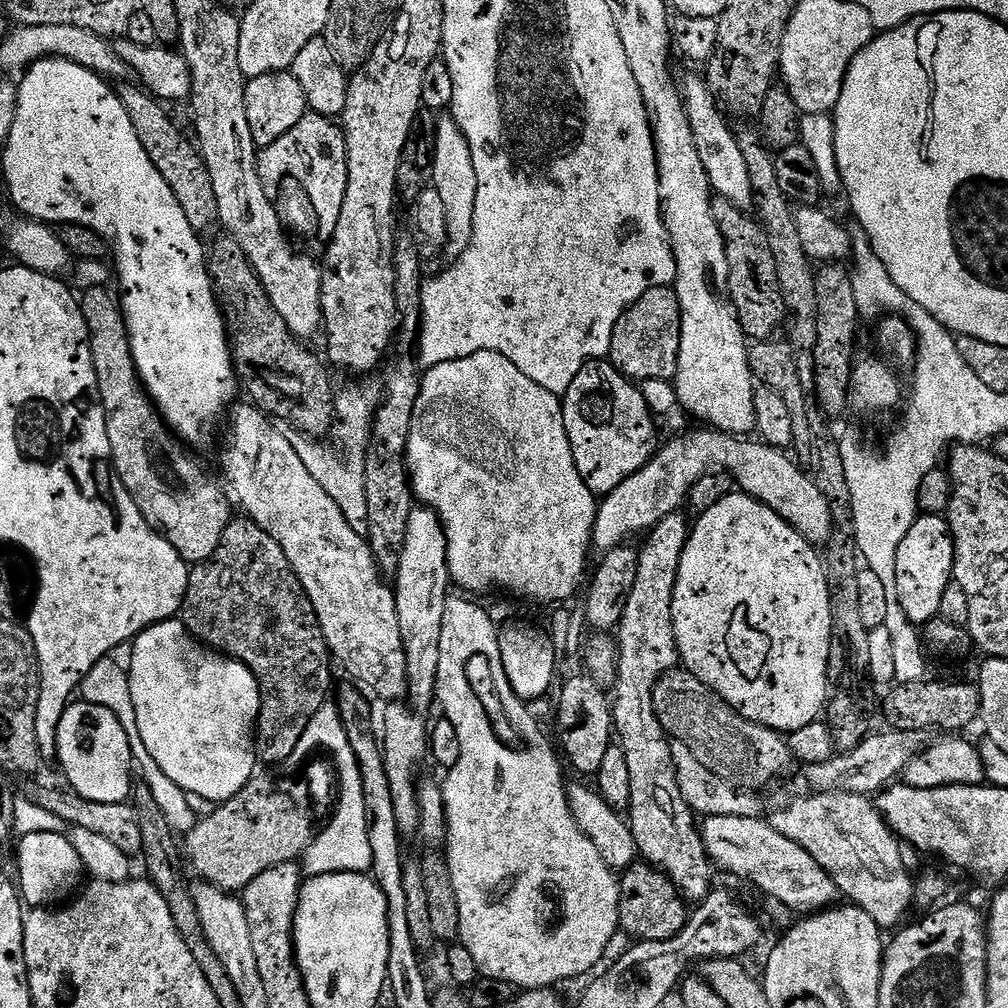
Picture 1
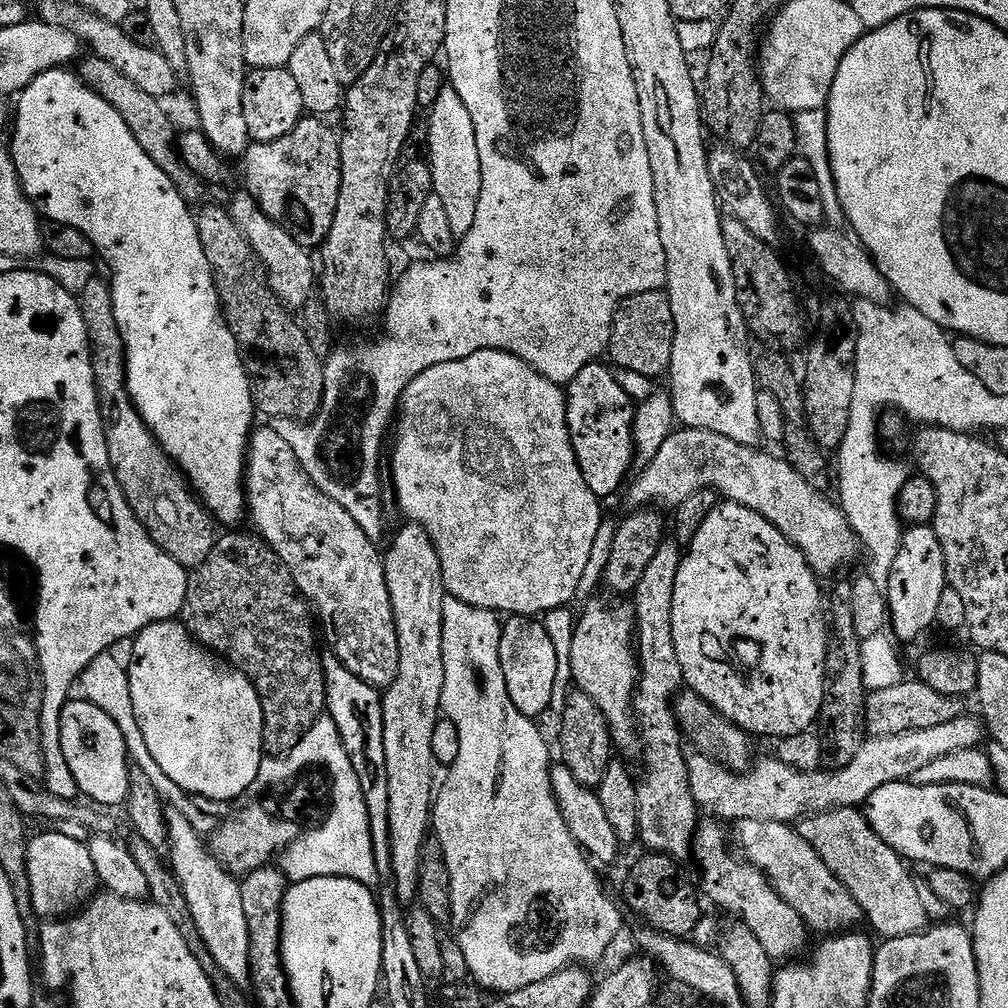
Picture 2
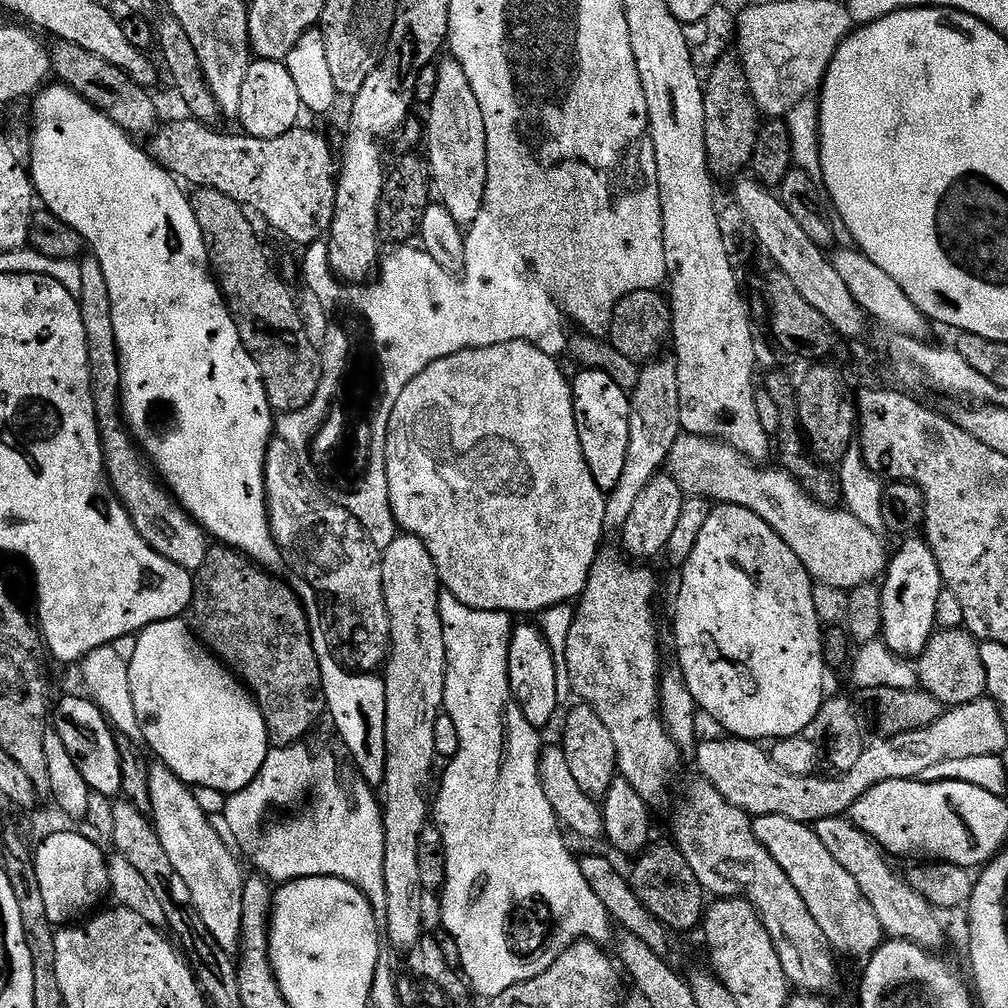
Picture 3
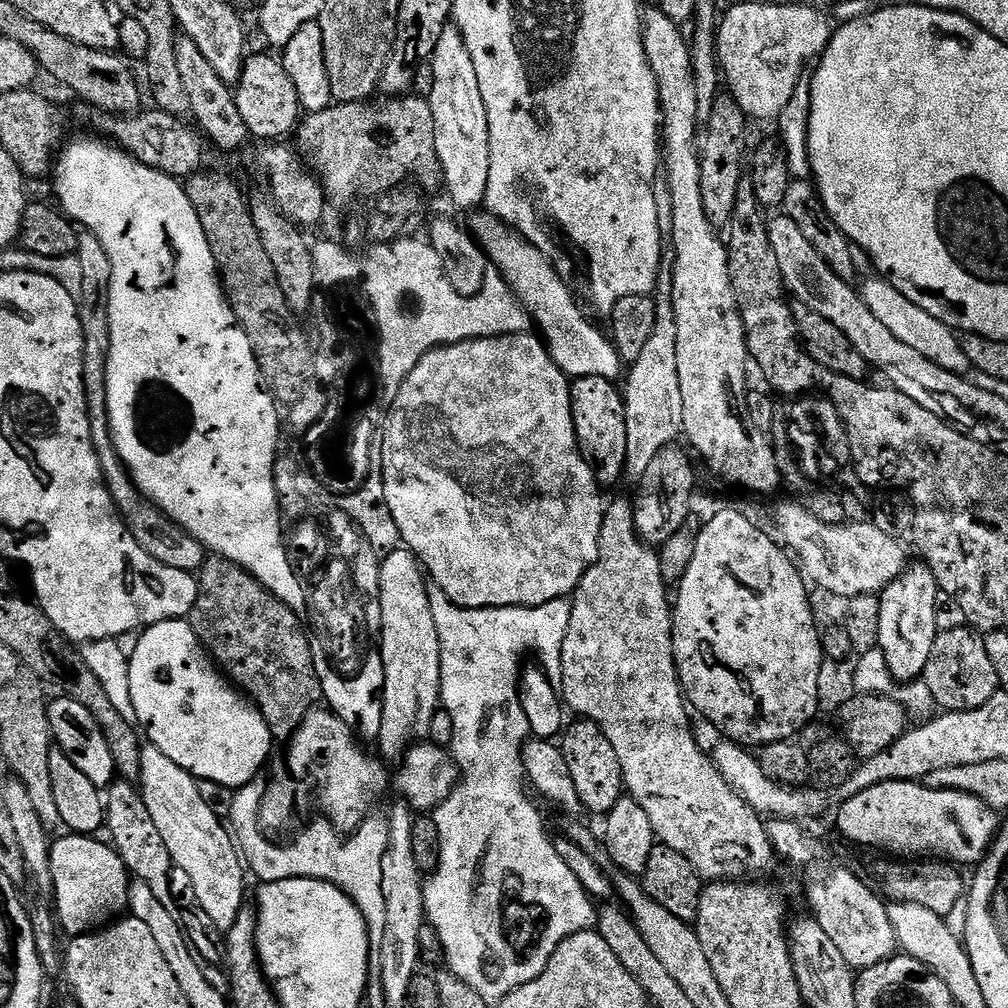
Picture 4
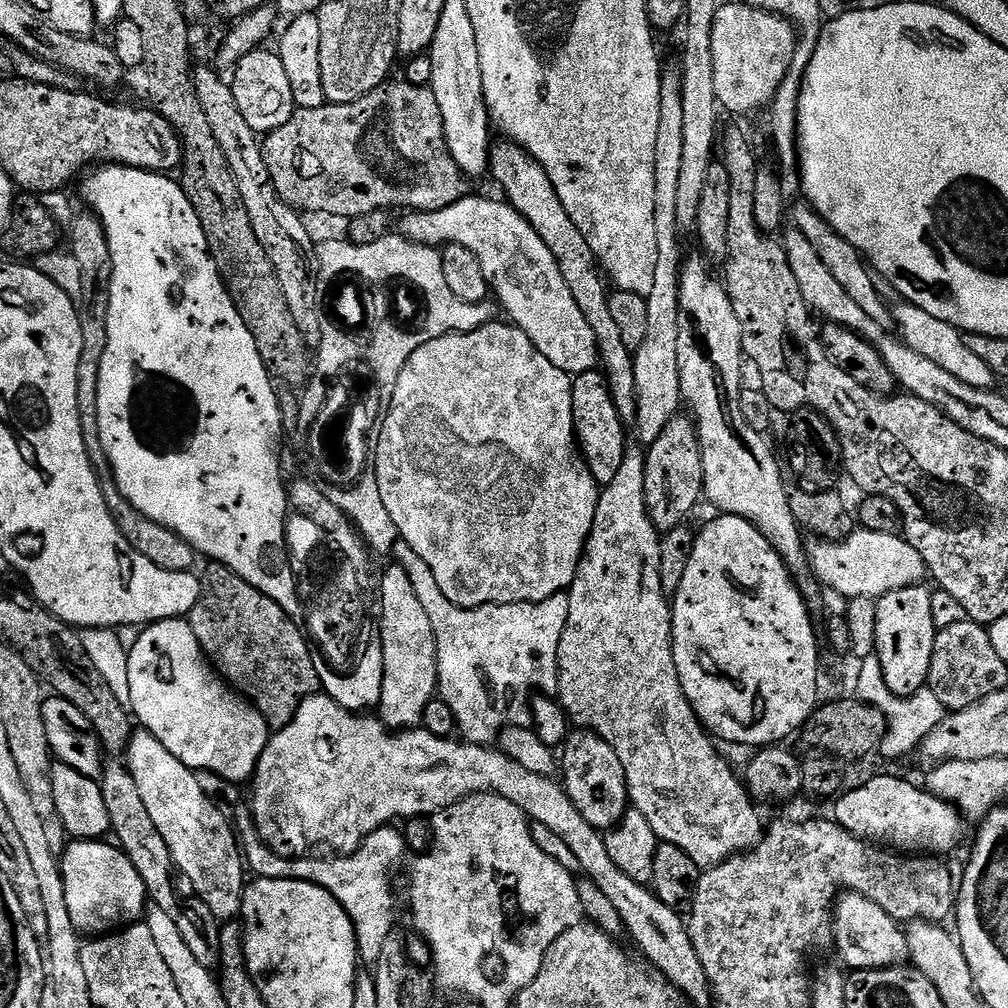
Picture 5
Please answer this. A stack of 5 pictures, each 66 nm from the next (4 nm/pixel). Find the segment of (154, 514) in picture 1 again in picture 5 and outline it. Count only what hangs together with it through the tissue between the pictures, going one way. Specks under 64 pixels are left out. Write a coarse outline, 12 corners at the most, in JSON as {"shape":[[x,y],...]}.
{"shape":[[99,216],[70,225],[82,273],[82,438],[126,542],[154,566],[191,572],[198,553],[116,485],[98,430],[112,259]]}

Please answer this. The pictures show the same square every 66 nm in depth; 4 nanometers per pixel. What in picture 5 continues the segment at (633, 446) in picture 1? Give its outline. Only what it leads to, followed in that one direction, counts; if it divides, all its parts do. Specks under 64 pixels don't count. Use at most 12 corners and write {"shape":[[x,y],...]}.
{"shape":[[603,371],[573,379],[576,443],[597,485],[622,467],[626,425]]}

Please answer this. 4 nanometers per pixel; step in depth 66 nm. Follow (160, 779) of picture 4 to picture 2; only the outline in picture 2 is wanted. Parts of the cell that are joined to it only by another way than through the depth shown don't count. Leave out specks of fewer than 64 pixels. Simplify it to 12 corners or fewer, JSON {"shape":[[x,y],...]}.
{"shape":[[167,813],[170,869],[211,963],[251,985],[240,880]]}

